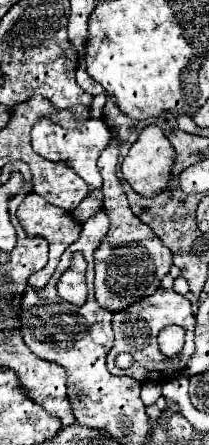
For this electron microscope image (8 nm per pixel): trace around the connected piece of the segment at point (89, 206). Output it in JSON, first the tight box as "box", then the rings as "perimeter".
{"box":[70,189,104,223],"perimeter":[[[94,189],[92,193],[88,193],[88,197],[82,199],[82,203],[76,207],[76,211],[70,211],[70,217],[76,221],[76,223],[84,223],[88,217],[92,217],[94,213],[102,211],[102,205],[104,205],[104,193],[102,189]]]}

